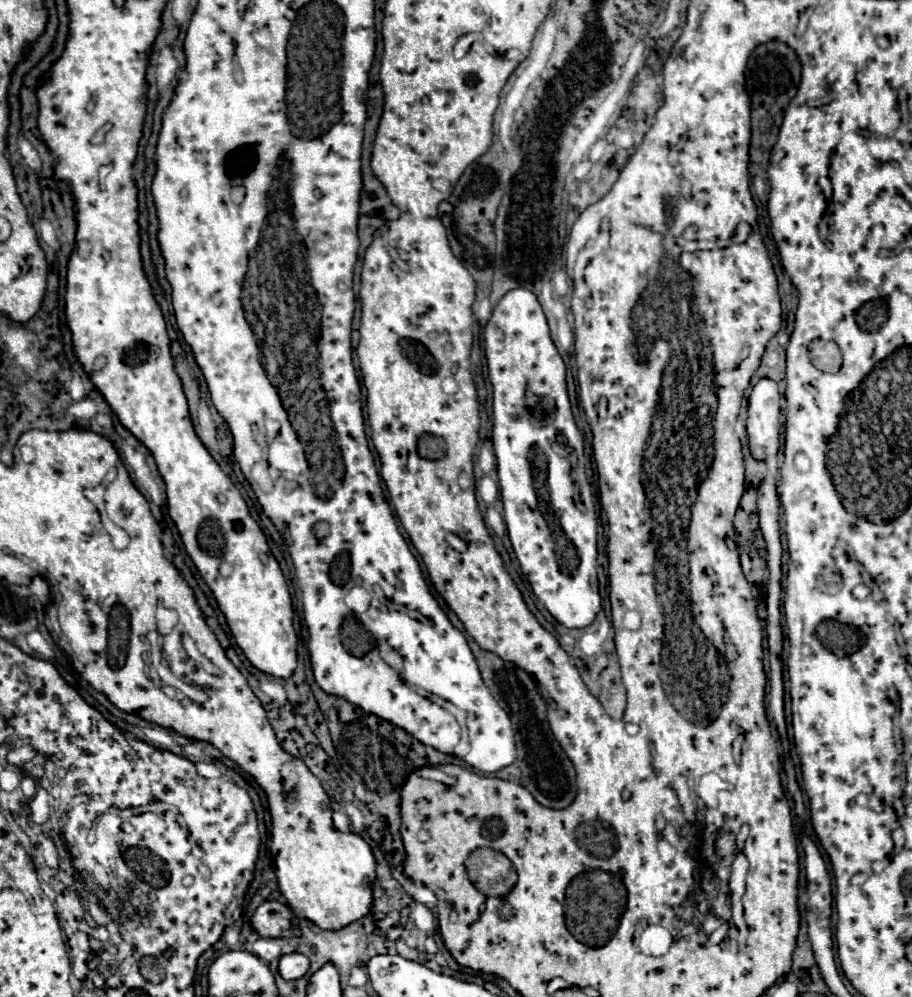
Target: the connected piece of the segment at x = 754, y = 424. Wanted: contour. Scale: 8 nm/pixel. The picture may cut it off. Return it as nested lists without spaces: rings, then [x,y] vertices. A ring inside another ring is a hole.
[[[762,378],[748,398],[748,444],[756,460],[776,458],[780,446],[780,394],[778,384]]]

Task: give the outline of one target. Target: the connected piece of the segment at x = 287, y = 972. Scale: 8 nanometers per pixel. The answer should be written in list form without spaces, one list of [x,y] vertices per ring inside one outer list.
[[[292,952],[292,954],[284,954],[280,958],[280,976],[284,980],[298,980],[302,976],[308,974],[310,970],[310,960],[304,956],[304,954],[298,954],[298,952]]]

